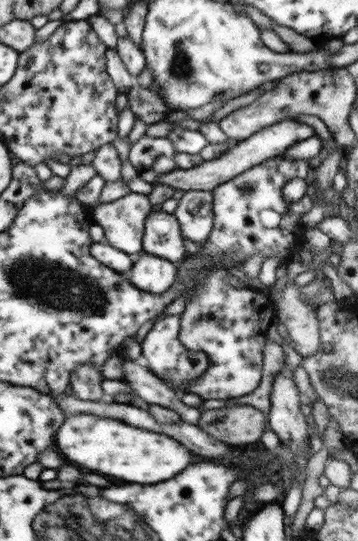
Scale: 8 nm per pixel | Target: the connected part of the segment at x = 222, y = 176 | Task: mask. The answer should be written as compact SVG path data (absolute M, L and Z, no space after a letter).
M286 119L273 125L264 127L257 133L250 135L249 138L244 138L241 141L236 141L234 146L231 146L223 155L212 160L203 160L199 165L189 169L175 168L173 171L168 171L160 175L159 183L153 183L153 187L157 184L168 185L173 189L181 191L199 190L211 191L215 187L229 181L232 177L247 171L254 165L259 165L263 161L271 159L275 156L281 156L286 149L299 143L299 141L317 135L313 127L297 120Z

